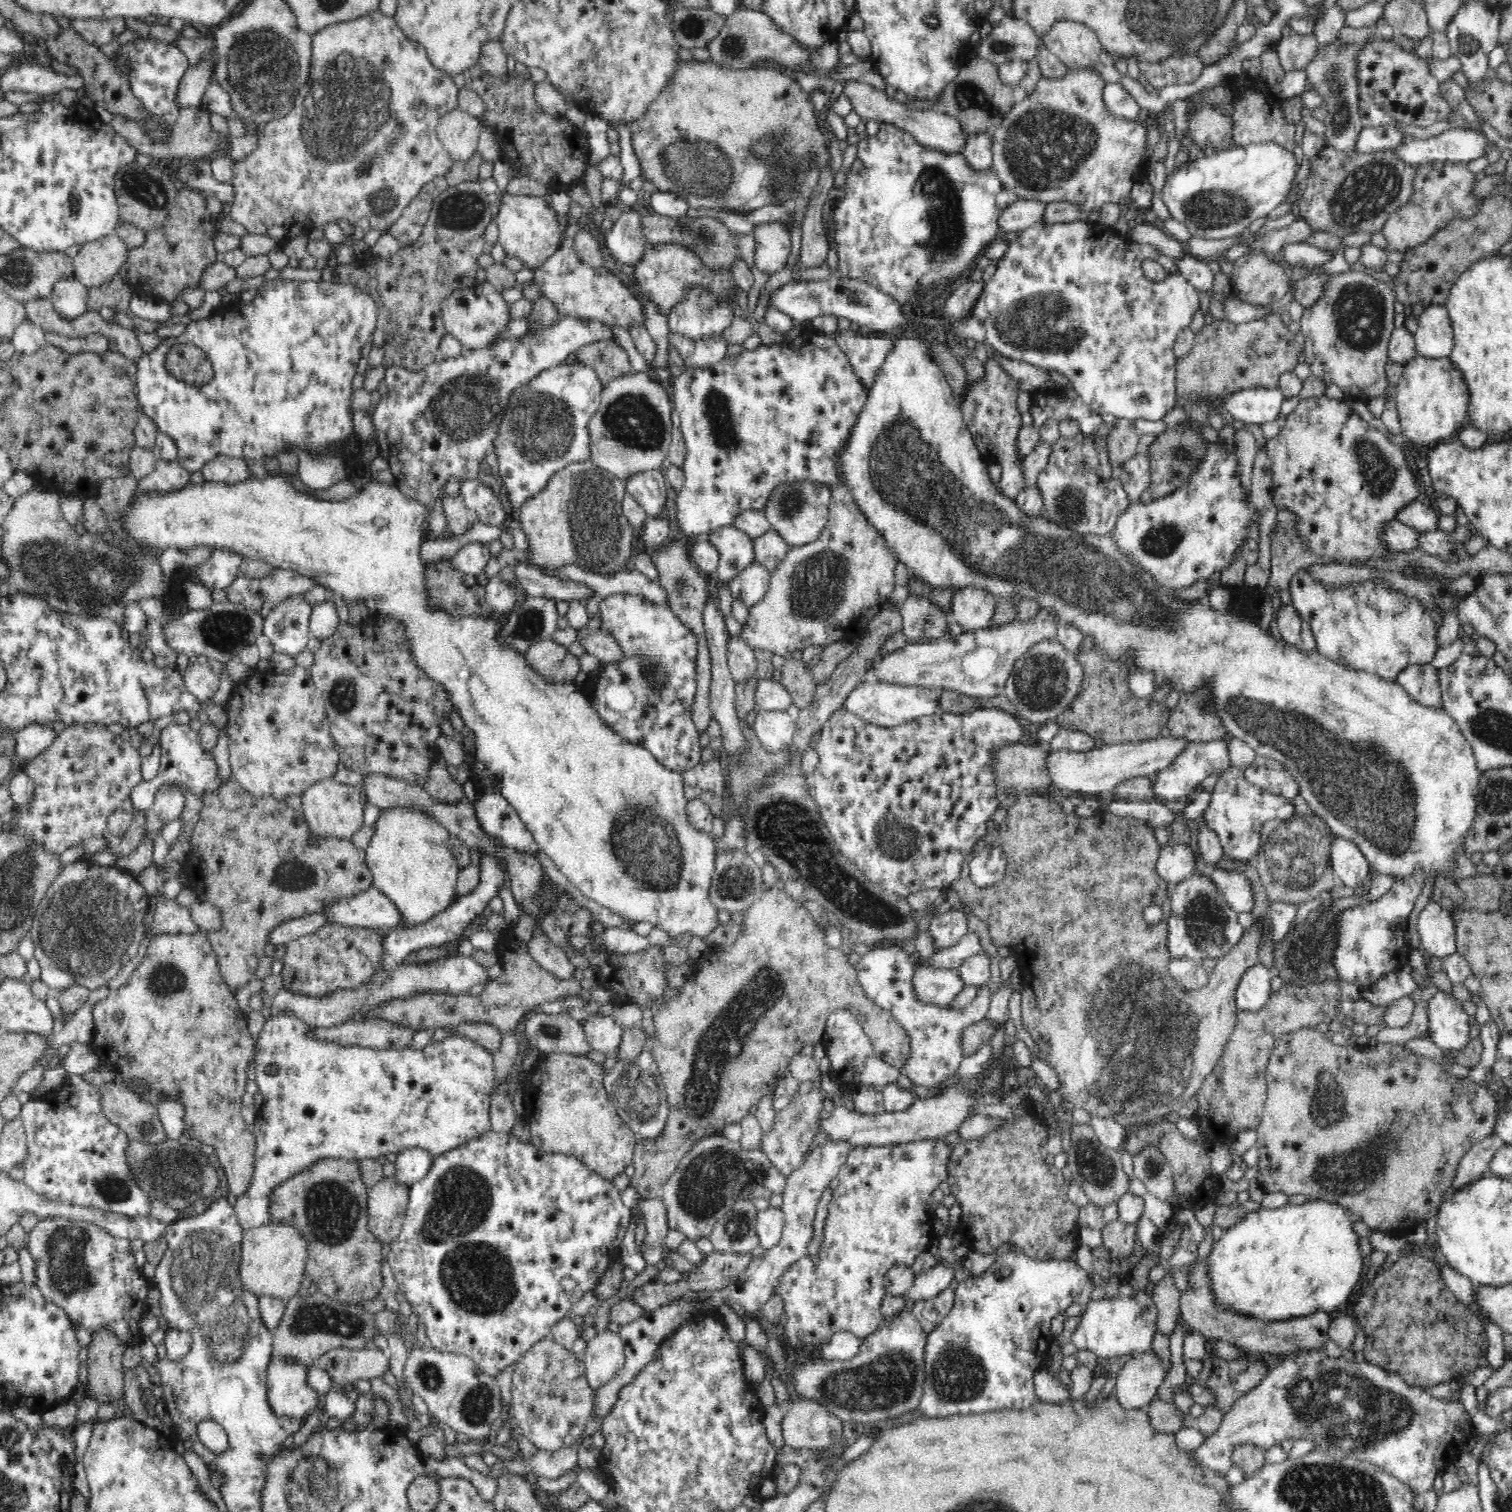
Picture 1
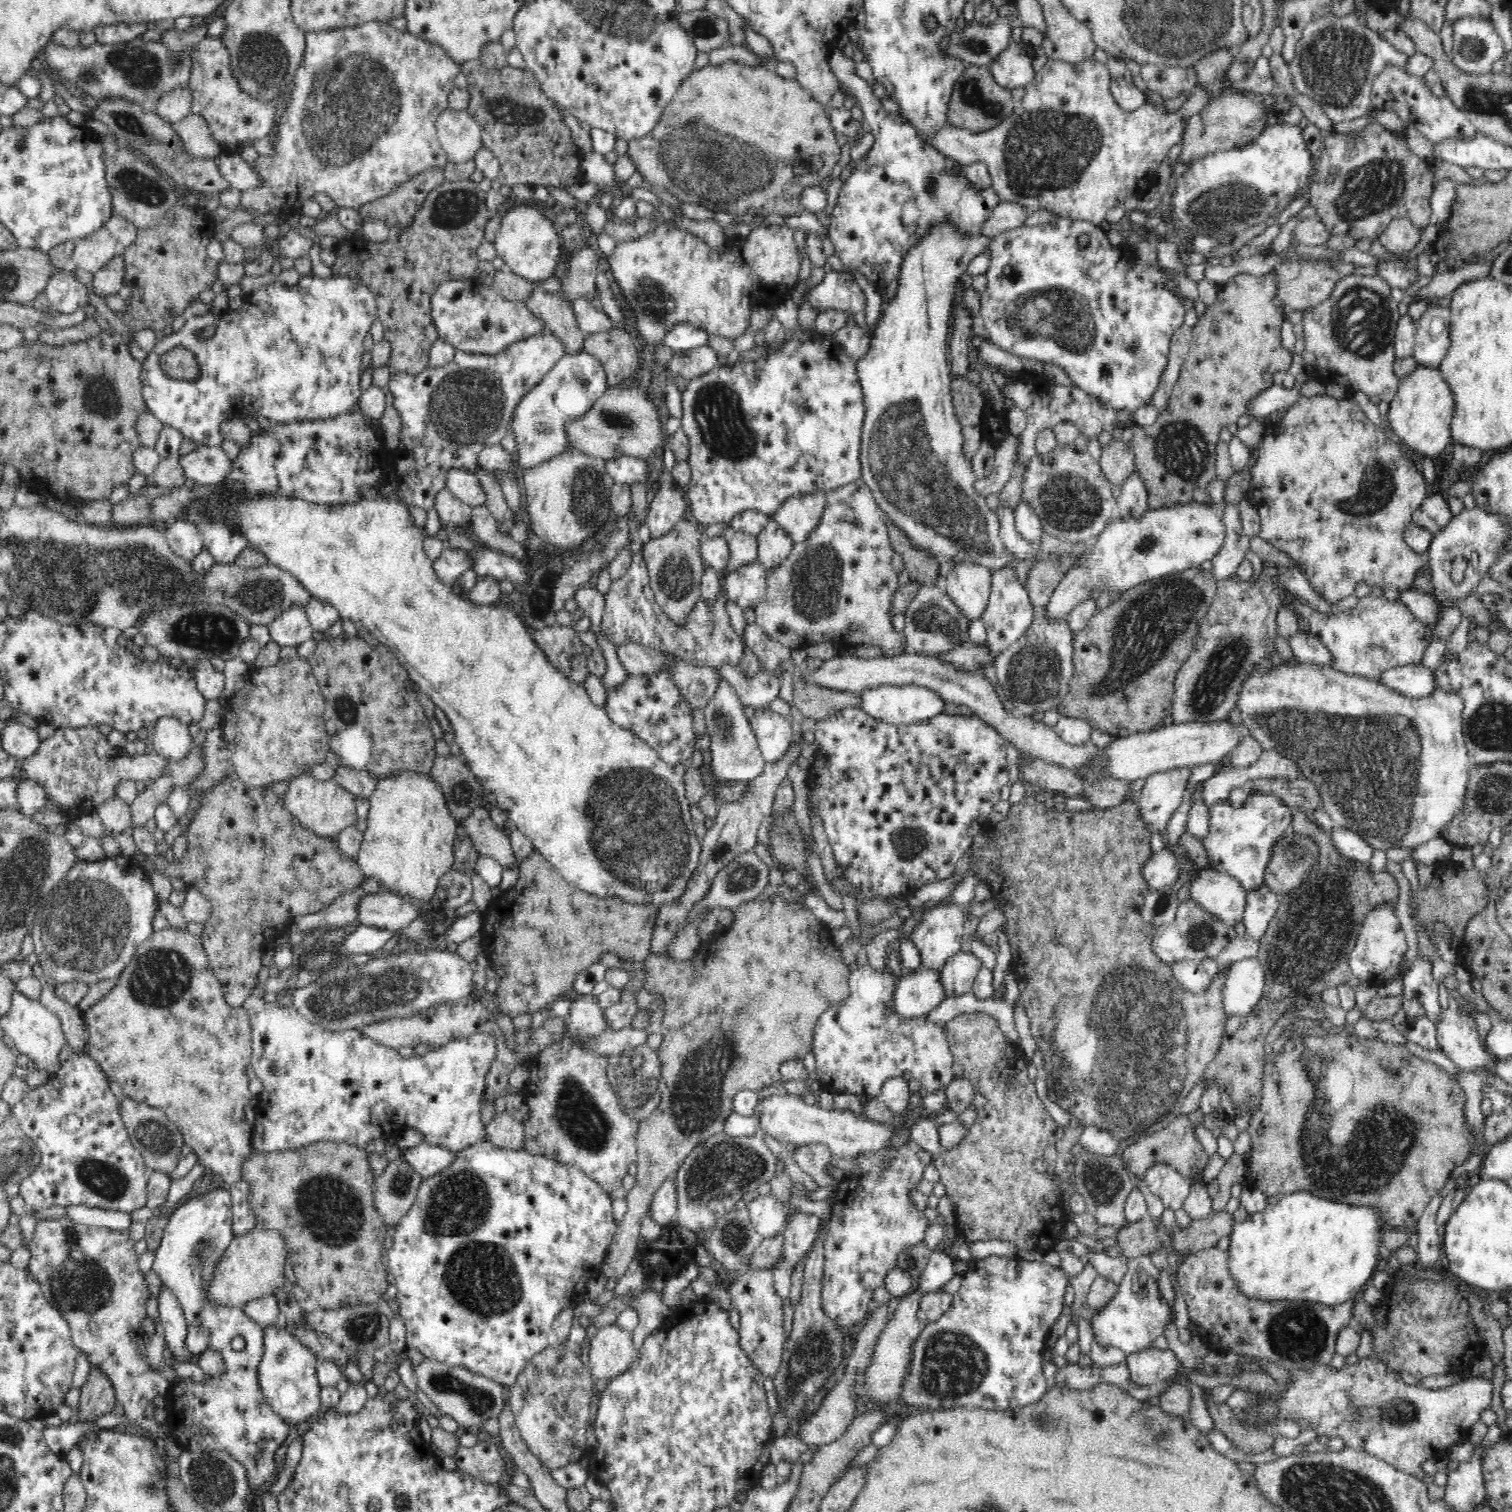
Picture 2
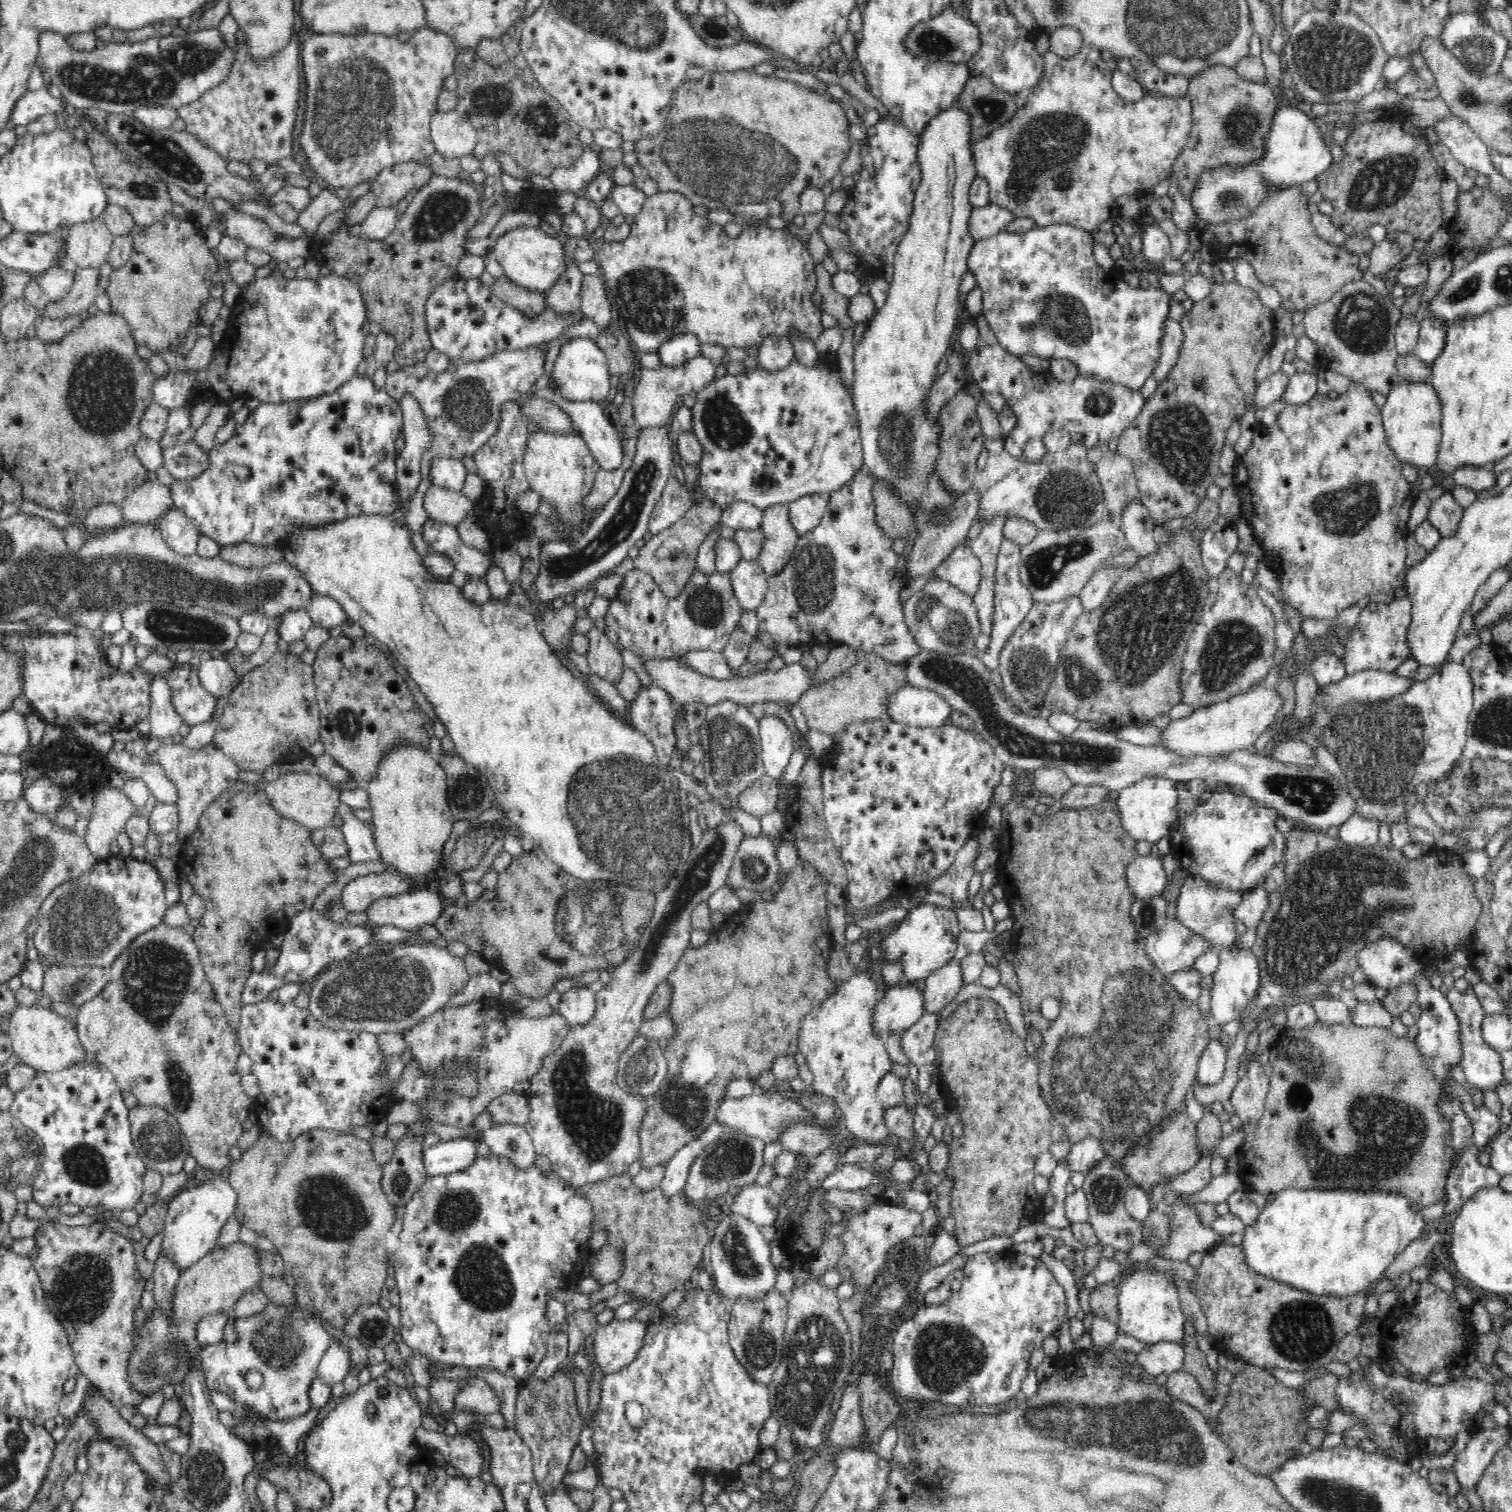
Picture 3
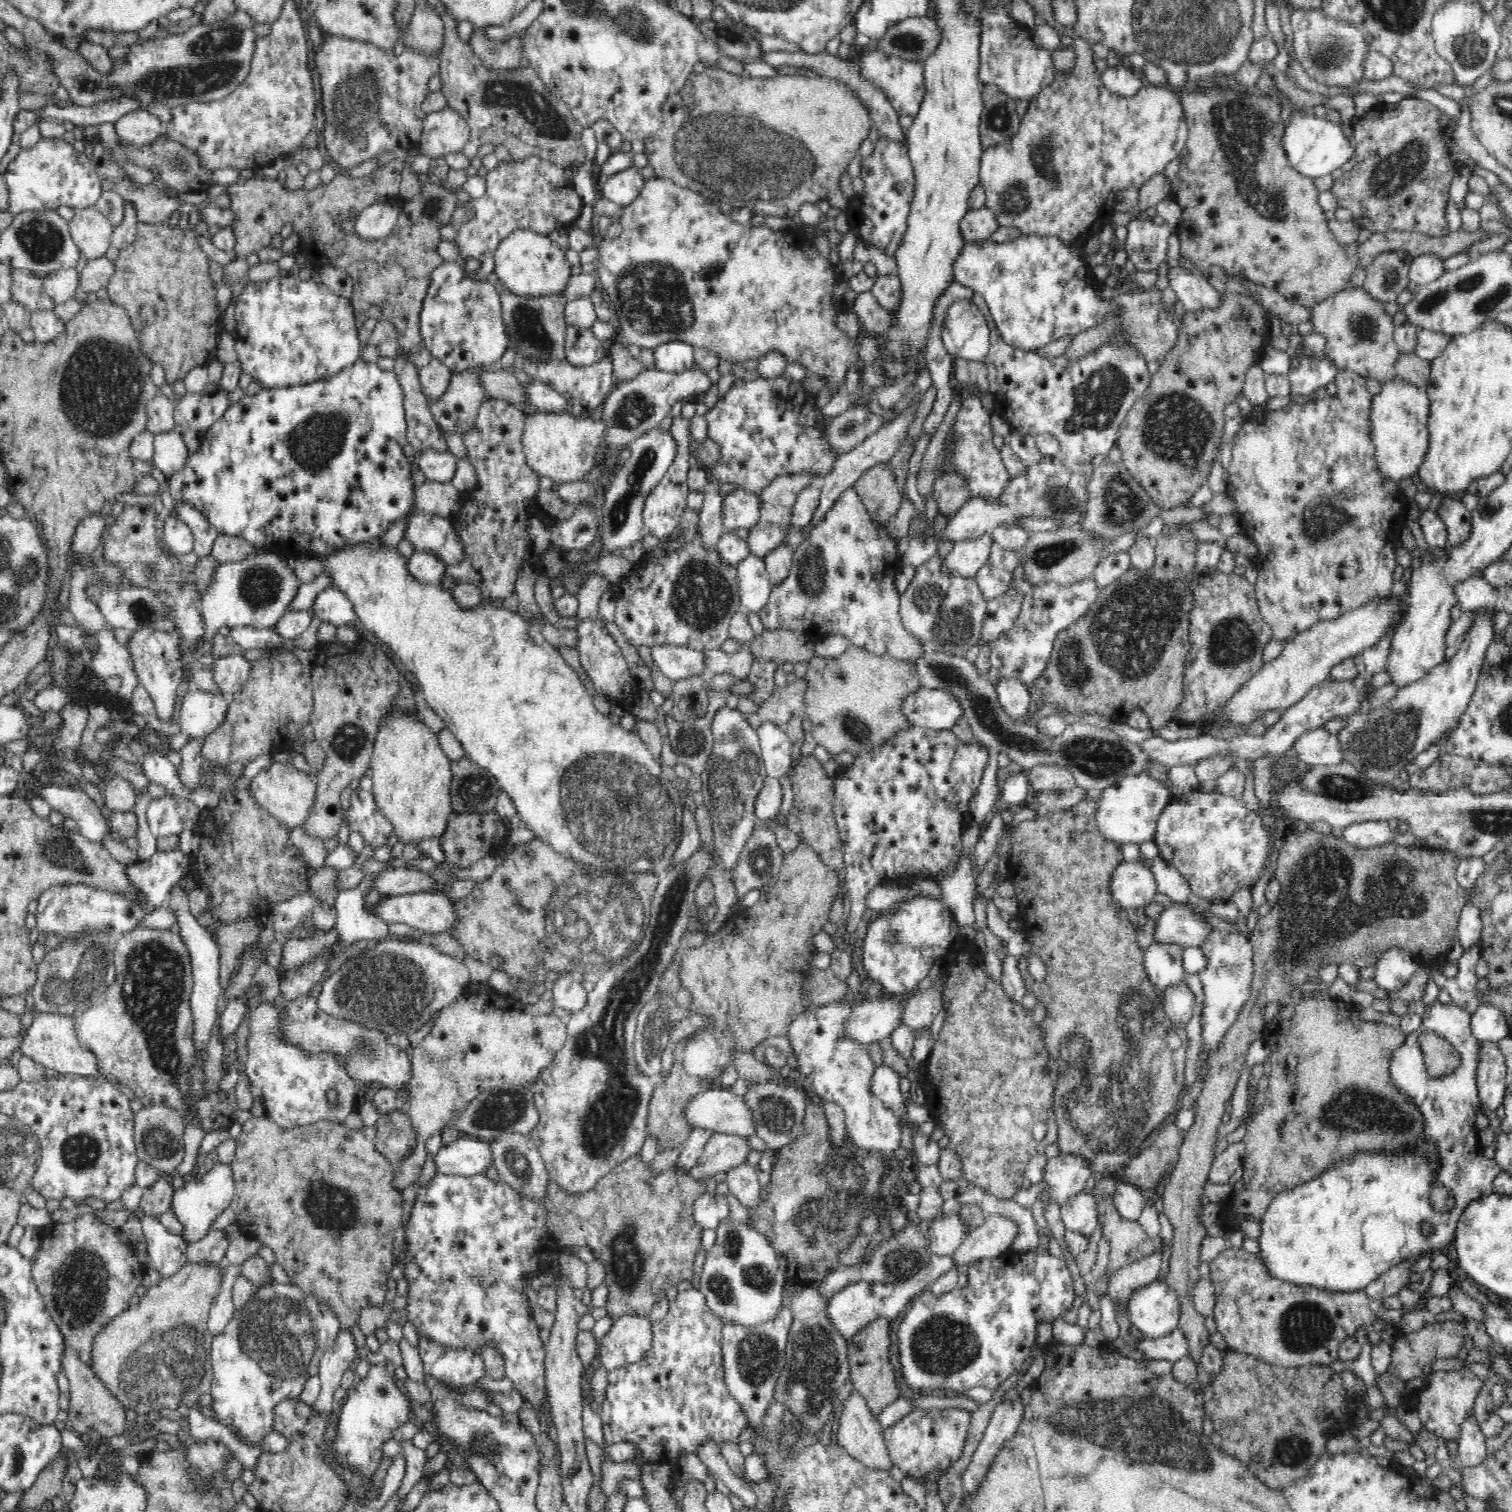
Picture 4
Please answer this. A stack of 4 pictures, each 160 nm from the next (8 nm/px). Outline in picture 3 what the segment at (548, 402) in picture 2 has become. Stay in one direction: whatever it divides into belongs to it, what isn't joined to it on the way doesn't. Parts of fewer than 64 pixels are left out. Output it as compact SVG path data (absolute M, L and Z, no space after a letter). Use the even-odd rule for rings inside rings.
M577 336L564 343L554 364L552 386L566 397L566 399L598 402L610 398L608 391L611 387L609 364L604 351L595 339Z

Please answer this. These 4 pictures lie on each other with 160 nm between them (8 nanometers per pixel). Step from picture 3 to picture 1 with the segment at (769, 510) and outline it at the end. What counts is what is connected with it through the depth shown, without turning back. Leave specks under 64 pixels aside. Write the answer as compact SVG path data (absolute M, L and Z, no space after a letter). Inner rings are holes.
M770 528L762 536L753 539L753 549L755 560L767 569L773 570L782 564L790 546L776 530Z

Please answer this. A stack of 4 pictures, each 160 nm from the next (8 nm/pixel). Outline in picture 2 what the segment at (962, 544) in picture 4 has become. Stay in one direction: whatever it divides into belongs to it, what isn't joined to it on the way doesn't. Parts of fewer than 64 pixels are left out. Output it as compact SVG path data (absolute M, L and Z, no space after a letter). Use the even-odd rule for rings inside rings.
M958 561L946 577L948 595L970 620L982 617L991 591L991 572L972 561Z

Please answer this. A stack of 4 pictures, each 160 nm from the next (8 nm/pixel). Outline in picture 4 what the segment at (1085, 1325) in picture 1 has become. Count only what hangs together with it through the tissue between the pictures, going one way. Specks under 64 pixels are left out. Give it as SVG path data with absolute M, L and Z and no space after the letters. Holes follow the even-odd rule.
M1156 1280L1146 1288L1140 1288L1128 1305L1132 1326L1137 1327L1146 1339L1168 1336L1179 1326L1179 1300L1165 1282Z

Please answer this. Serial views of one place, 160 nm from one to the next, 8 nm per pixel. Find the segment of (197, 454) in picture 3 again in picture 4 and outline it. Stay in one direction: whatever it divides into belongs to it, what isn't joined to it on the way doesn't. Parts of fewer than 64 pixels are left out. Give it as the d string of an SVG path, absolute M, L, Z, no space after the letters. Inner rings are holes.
M178 429L153 434L153 464L168 477L182 468L187 447Z

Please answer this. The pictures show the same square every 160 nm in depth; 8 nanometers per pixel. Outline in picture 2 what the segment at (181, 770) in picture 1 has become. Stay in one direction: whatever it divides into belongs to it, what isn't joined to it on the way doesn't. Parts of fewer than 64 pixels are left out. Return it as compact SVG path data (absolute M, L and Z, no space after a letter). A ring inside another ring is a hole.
M164 716L156 720L154 736L149 741L163 758L175 763L189 754L193 737L188 730L188 724L174 717Z

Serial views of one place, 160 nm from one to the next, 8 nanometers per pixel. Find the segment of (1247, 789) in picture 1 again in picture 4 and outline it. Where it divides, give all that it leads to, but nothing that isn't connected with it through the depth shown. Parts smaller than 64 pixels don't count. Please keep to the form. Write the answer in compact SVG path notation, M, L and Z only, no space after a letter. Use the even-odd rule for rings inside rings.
M1199 791L1173 795L1171 802L1160 811L1154 842L1158 846L1162 861L1180 872L1191 894L1201 900L1229 900L1238 888L1254 886L1272 850L1269 836L1262 828L1257 812L1248 809L1244 800Z

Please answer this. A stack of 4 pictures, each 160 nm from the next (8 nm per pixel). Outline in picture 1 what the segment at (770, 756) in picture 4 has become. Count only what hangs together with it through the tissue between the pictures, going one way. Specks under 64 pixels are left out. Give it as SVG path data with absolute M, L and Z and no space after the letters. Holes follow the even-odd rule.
M761 710L751 728L760 747L766 753L777 754L786 750L792 742L796 723L785 712Z

